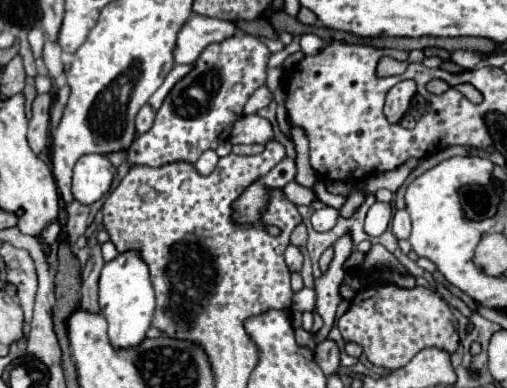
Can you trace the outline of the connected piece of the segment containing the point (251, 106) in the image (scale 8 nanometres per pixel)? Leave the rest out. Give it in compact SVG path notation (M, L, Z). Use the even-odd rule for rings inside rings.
M262 85L262 87L248 99L248 103L246 103L246 107L244 107L244 113L256 113L258 109L268 107L270 101L272 101L272 93L268 91L266 85Z

